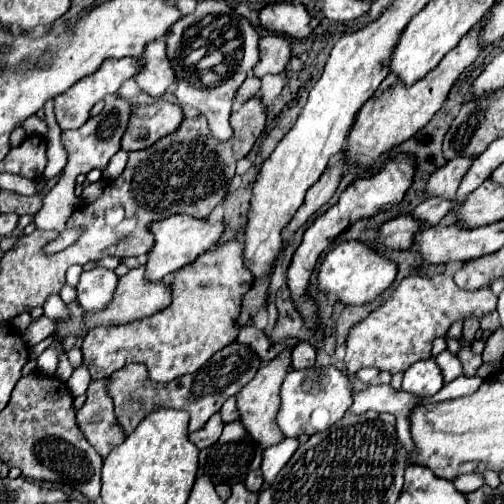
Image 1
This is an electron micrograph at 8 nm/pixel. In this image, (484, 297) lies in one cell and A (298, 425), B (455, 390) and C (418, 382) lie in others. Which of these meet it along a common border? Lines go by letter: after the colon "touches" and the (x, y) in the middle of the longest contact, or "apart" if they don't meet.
A: touches (347, 372)
B: apart
C: touches (416, 361)

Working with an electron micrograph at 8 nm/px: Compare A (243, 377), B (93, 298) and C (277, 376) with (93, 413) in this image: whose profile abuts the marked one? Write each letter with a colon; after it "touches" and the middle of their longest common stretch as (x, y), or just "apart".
A: touches (113, 407)
B: apart
C: apart

